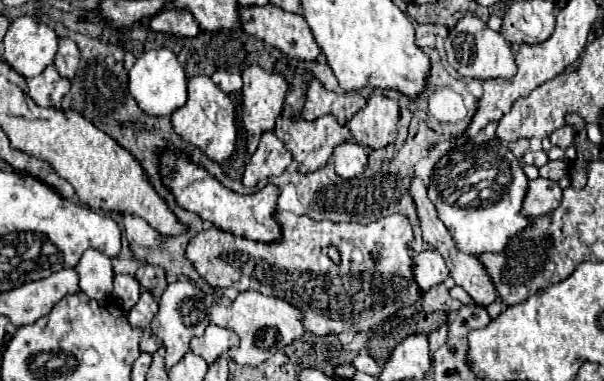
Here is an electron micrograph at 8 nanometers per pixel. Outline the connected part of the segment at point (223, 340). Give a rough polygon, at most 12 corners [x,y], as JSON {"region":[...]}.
{"region":[[210,324],[190,350],[212,364],[238,344],[230,328]]}

